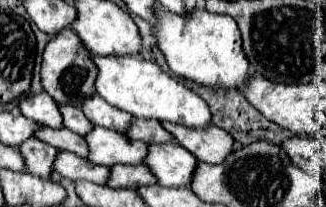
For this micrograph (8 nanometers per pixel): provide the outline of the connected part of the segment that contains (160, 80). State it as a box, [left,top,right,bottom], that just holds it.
[93,54,211,128]

